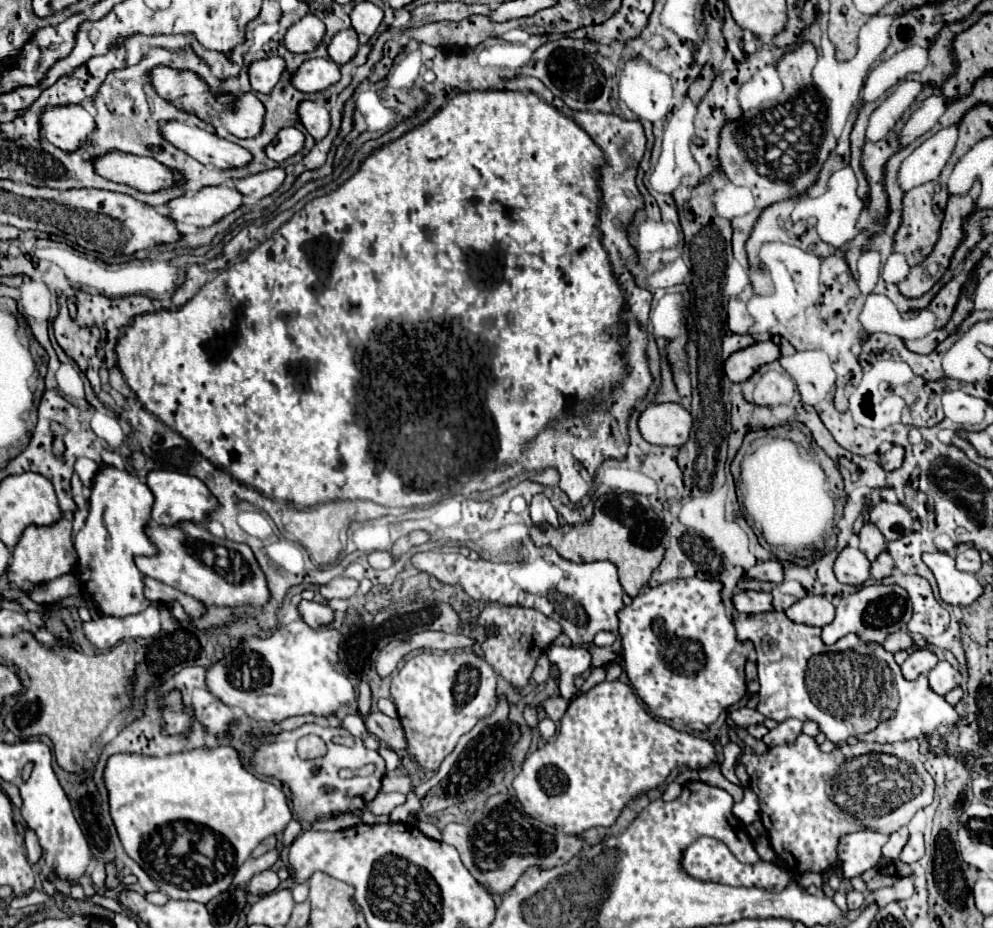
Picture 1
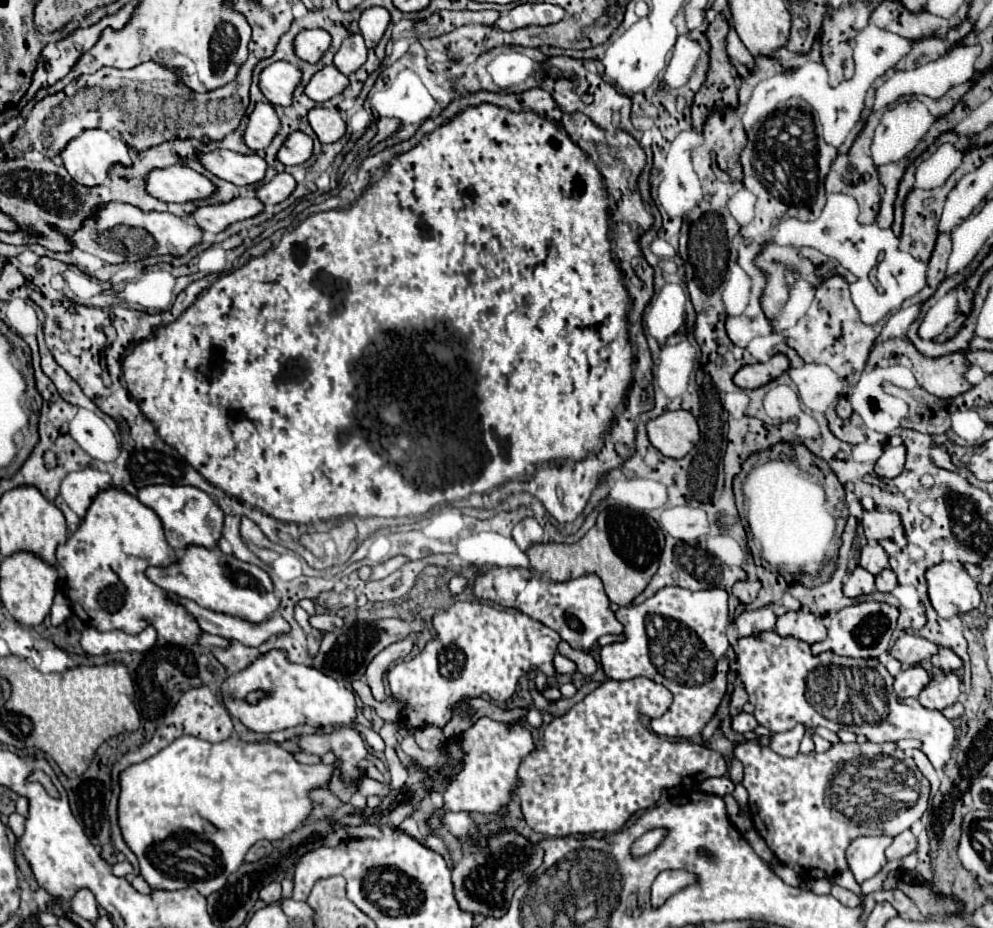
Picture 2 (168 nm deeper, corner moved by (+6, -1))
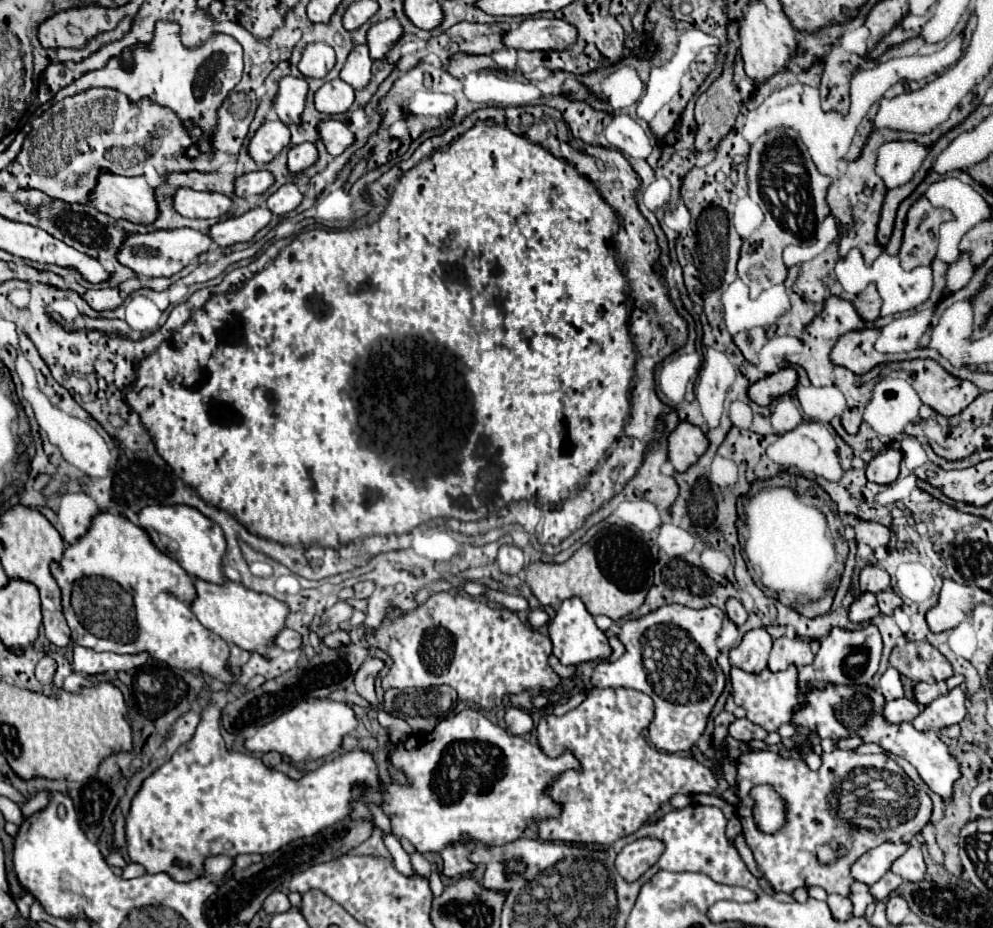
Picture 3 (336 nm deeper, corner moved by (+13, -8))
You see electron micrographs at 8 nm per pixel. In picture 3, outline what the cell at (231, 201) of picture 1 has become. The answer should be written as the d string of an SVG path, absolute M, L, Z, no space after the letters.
M255 207L241 217L233 217L233 219L215 223L209 229L209 237L221 247L229 247L229 245L235 245L235 243L247 243L263 227L267 227L271 223L271 217L273 217L273 213L269 209Z

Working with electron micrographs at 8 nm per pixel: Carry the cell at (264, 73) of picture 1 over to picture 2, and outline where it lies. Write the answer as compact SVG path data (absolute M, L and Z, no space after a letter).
M274 62L260 72L258 88L268 98L270 104L288 106L292 92L300 82L300 70L290 62Z

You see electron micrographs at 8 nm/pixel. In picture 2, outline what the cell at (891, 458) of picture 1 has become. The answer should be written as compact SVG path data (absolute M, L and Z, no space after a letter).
M888 446L884 450L884 454L878 458L874 470L880 478L894 478L902 472L904 468L904 456L906 456L906 448L904 446Z

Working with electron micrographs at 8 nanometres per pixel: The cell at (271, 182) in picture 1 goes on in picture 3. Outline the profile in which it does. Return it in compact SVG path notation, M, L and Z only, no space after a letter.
M287 183L287 185L283 185L281 189L277 189L269 197L267 207L271 209L273 215L285 215L285 213L297 209L301 205L301 201L303 201L303 195L299 193L297 185L295 183Z

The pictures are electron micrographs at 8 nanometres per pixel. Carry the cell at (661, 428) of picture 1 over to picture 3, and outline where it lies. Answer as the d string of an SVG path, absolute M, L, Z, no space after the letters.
M683 421L669 435L669 461L673 463L675 471L685 473L707 451L707 447L707 435L699 427Z

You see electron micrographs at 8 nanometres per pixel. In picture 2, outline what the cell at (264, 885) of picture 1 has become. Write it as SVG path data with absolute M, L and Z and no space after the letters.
M270 882L268 886L264 886L260 890L260 900L264 900L266 904L272 904L272 902L278 902L282 898L282 888L278 882Z

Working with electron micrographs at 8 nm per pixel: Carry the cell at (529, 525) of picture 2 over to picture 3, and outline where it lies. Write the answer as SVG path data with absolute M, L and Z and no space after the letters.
M503 545L503 547L499 547L495 563L497 563L497 567L499 567L501 573L515 575L517 571L523 569L525 557L523 557L523 551L517 549L515 545Z

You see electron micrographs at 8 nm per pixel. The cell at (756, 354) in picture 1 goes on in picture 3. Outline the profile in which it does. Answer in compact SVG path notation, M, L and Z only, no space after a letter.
M785 367L785 369L779 369L777 373L757 381L755 385L751 385L749 399L753 399L761 407L767 407L773 399L793 391L795 387L797 387L797 371L791 367Z

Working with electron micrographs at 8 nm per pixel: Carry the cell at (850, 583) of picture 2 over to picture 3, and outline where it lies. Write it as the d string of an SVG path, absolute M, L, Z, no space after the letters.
M863 593L857 601L853 601L851 611L849 611L849 619L853 623L865 623L871 621L873 617L881 615L879 607L877 607L877 599L873 593Z

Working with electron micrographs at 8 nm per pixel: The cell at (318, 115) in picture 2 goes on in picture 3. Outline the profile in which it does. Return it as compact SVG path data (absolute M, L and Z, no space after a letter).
M329 119L327 123L319 125L319 133L333 157L341 155L349 145L355 143L355 133L351 133L349 127L337 119Z

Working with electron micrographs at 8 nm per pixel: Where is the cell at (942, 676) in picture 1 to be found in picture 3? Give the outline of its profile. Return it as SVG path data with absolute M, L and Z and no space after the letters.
M957 687L947 695L935 699L931 705L927 705L913 721L913 727L917 731L939 731L943 727L961 723L967 715L965 701L967 701L967 695Z

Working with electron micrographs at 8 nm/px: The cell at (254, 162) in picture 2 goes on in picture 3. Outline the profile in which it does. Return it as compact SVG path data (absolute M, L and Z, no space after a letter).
M265 169L253 171L253 173L247 173L247 175L243 175L243 177L239 177L239 179L235 181L235 185L237 185L235 195L239 195L239 197L261 195L261 193L265 193L273 183L275 183L273 173L269 173L269 171L265 171Z

